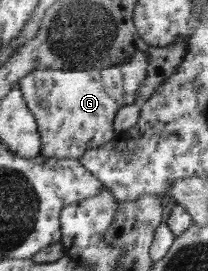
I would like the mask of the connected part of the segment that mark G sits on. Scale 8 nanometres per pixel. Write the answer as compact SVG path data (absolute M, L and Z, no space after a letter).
M140 50L132 54L132 58L128 58L125 62L101 70L98 68L93 70L65 69L60 66L55 70L40 66L29 76L22 78L21 90L31 112L38 120L39 132L42 135L42 154L53 158L80 159L89 150L113 141L117 136L114 122L119 110L139 100L138 90L148 77L150 56L147 50Z

